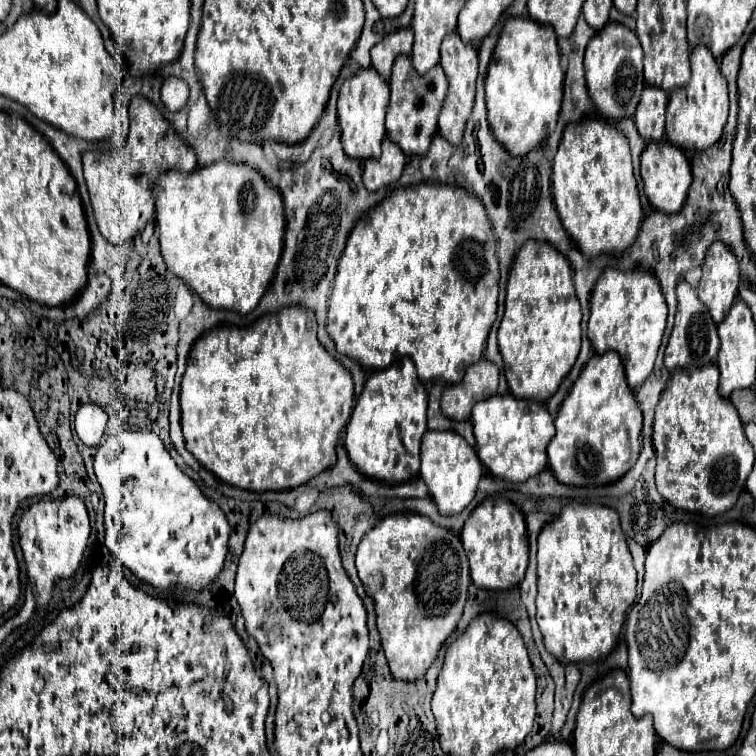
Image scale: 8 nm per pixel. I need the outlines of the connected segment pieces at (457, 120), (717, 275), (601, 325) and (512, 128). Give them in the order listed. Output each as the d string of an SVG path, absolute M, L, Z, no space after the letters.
M454 31L444 39L442 45L442 57L440 57L440 67L444 69L448 77L448 97L444 101L444 109L438 119L438 135L442 135L446 141L452 145L460 145L464 137L466 123L470 119L472 107L474 107L474 93L476 93L476 77L478 77L478 51L472 49L472 45L464 45L460 41L460 35Z
M714 241L702 265L702 279L698 287L700 301L708 307L714 323L720 323L738 295L740 269L736 255L722 241Z
M608 267L592 291L588 319L590 343L600 355L606 351L616 351L620 355L626 381L632 391L638 389L652 373L666 327L666 313L668 309L660 293L660 285L656 277L644 269L620 271Z
M512 17L506 21L504 31L496 43L488 75L486 75L486 107L488 107L488 123L498 139L498 143L508 149L512 157L522 157L534 147L538 147L556 127L560 103L562 103L562 83L564 71L560 67L560 53L556 43L556 33L548 29L548 25L536 25L536 21Z

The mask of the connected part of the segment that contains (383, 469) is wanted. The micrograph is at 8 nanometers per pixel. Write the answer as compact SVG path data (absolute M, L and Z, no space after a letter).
M402 357L402 367L376 371L364 385L346 427L344 447L354 467L374 481L404 483L418 477L420 443L426 433L428 395L416 377L410 357Z

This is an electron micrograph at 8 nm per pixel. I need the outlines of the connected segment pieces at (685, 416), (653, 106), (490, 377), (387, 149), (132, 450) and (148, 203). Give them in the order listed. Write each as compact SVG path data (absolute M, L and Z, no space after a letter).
M716 365L676 369L664 389L654 417L654 451L656 451L656 487L662 497L676 509L704 515L718 515L734 507L740 491L744 489L746 477L754 465L754 449L744 437L744 425L734 405L718 395Z
M644 87L640 105L636 109L636 127L640 137L650 143L650 141L662 141L664 139L664 121L666 121L666 103L668 103L668 93L658 87Z
M480 359L468 367L464 379L456 385L448 385L442 393L442 413L454 421L468 421L472 407L496 395L498 391L498 367L488 359Z
M384 139L382 141L382 155L378 159L370 159L364 163L364 185L368 191L378 191L390 183L396 183L404 171L406 155L394 143Z
M122 431L118 435L108 435L96 447L94 473L104 495L104 541L114 558L136 577L152 583L162 595L172 593L192 599L216 579L228 555L228 519L222 509L208 501L198 485L174 463L158 435L148 431Z
M134 97L130 103L130 137L126 147L112 153L96 153L94 157L92 151L86 151L82 163L98 229L112 245L122 245L154 221L152 187L156 177L166 171L190 173L196 169L196 153L180 139L154 103L146 97Z

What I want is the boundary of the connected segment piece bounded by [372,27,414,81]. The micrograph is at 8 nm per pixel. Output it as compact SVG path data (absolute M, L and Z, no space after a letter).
M400 29L384 37L378 45L372 47L372 67L388 81L392 75L392 63L398 55L412 55L412 43L414 35L412 29Z

